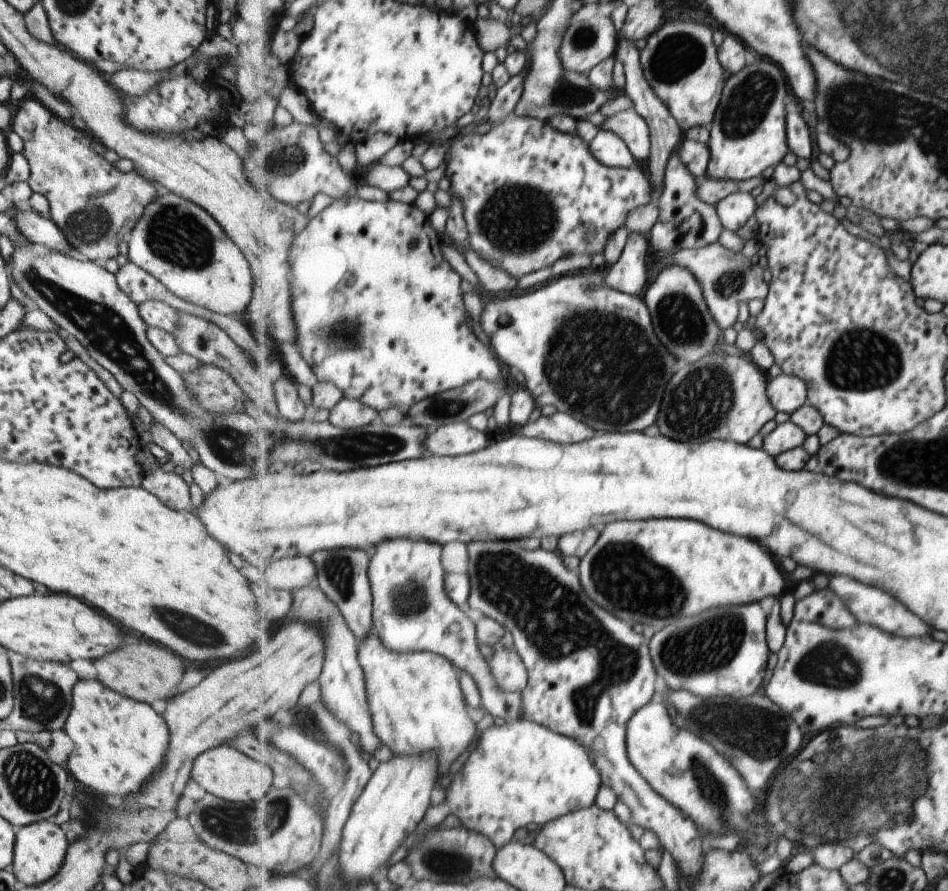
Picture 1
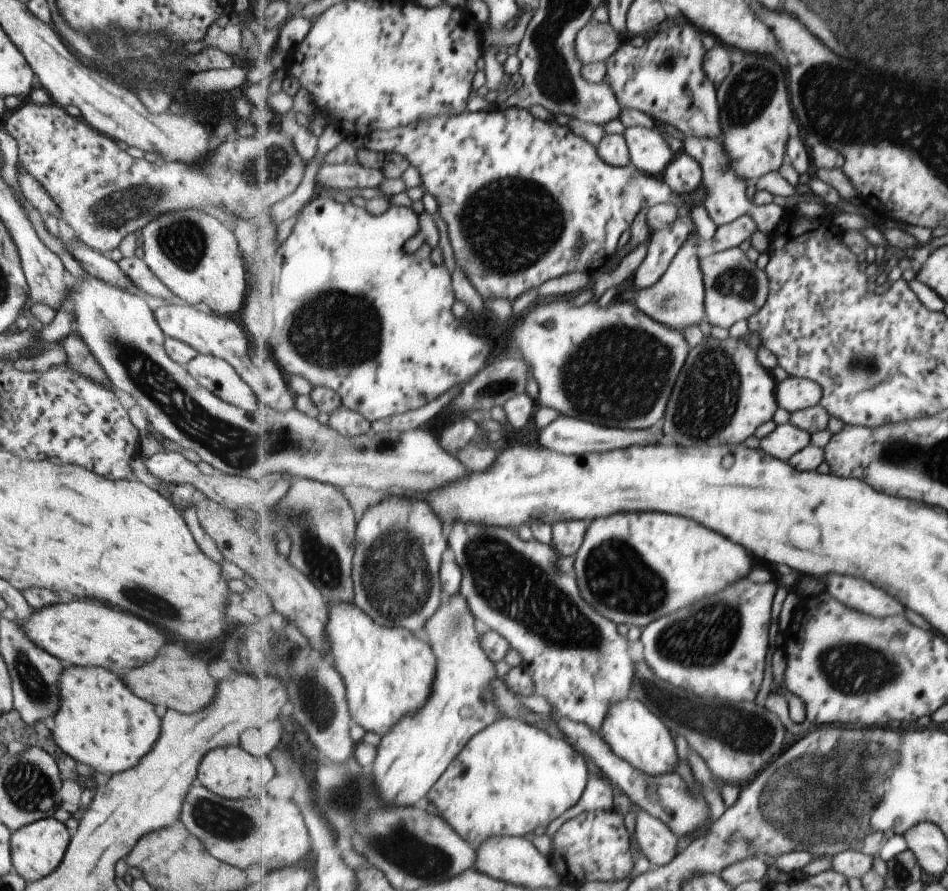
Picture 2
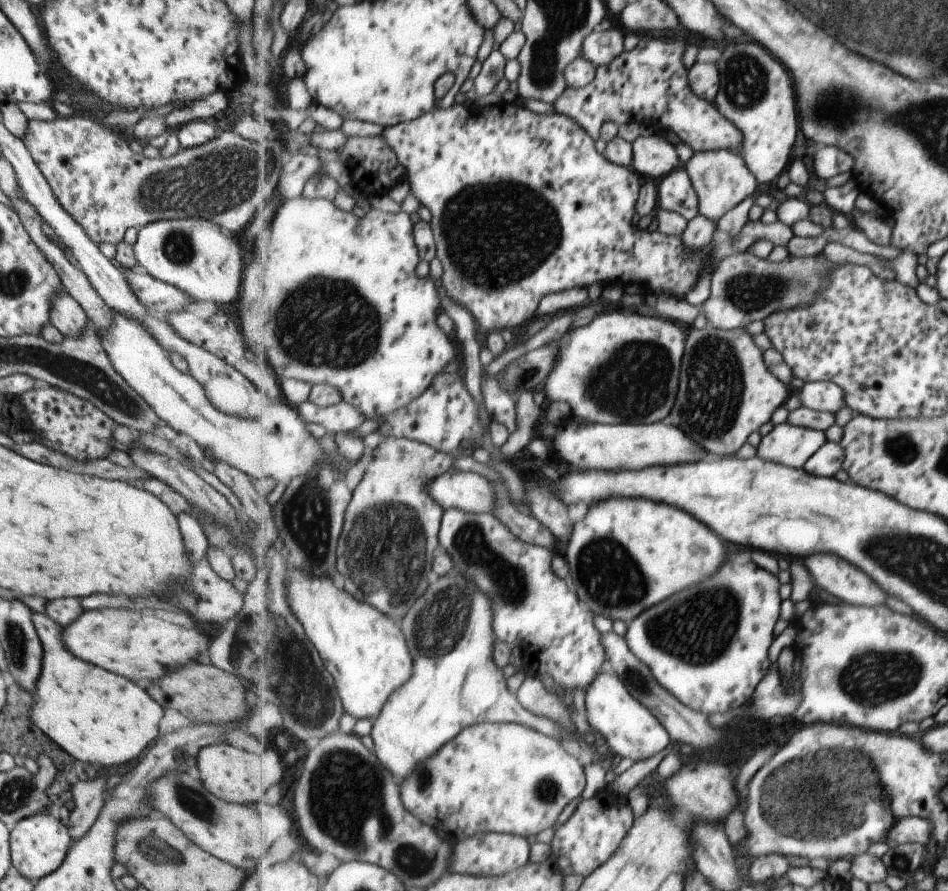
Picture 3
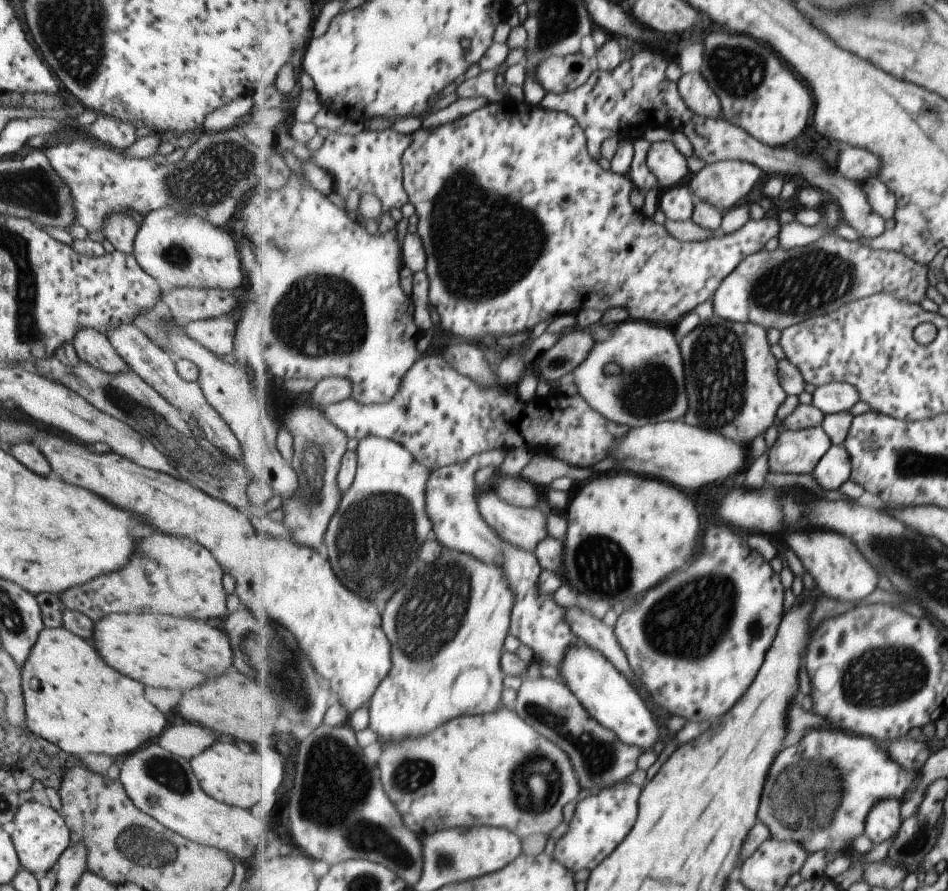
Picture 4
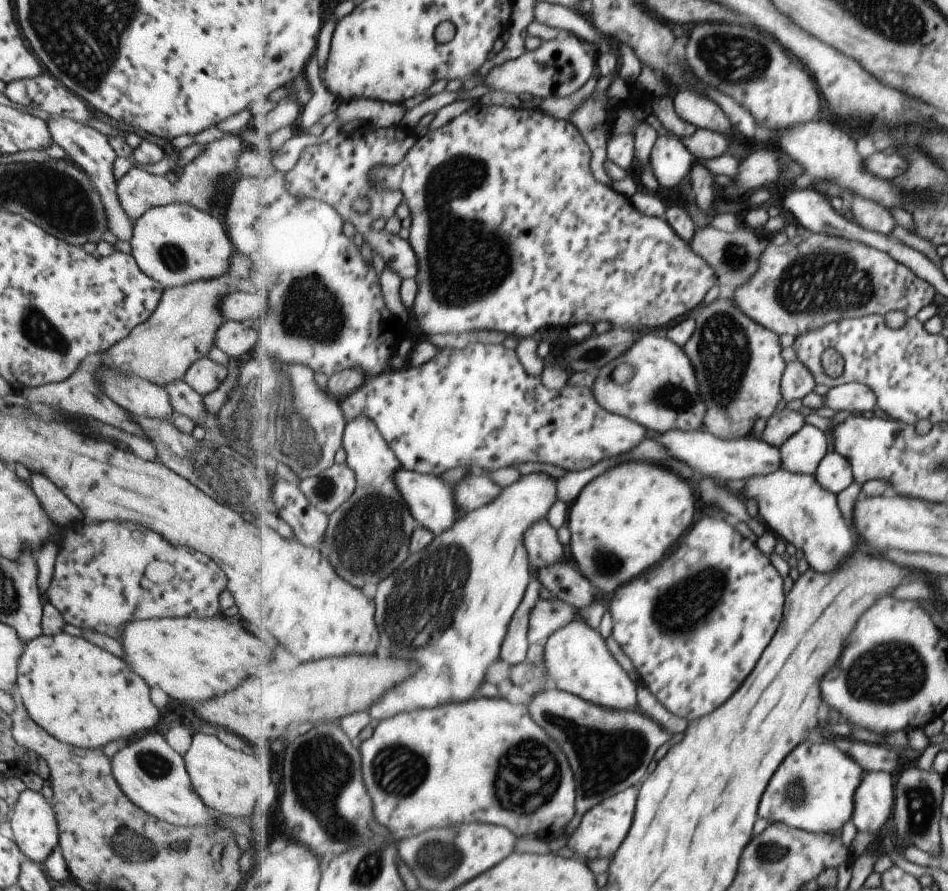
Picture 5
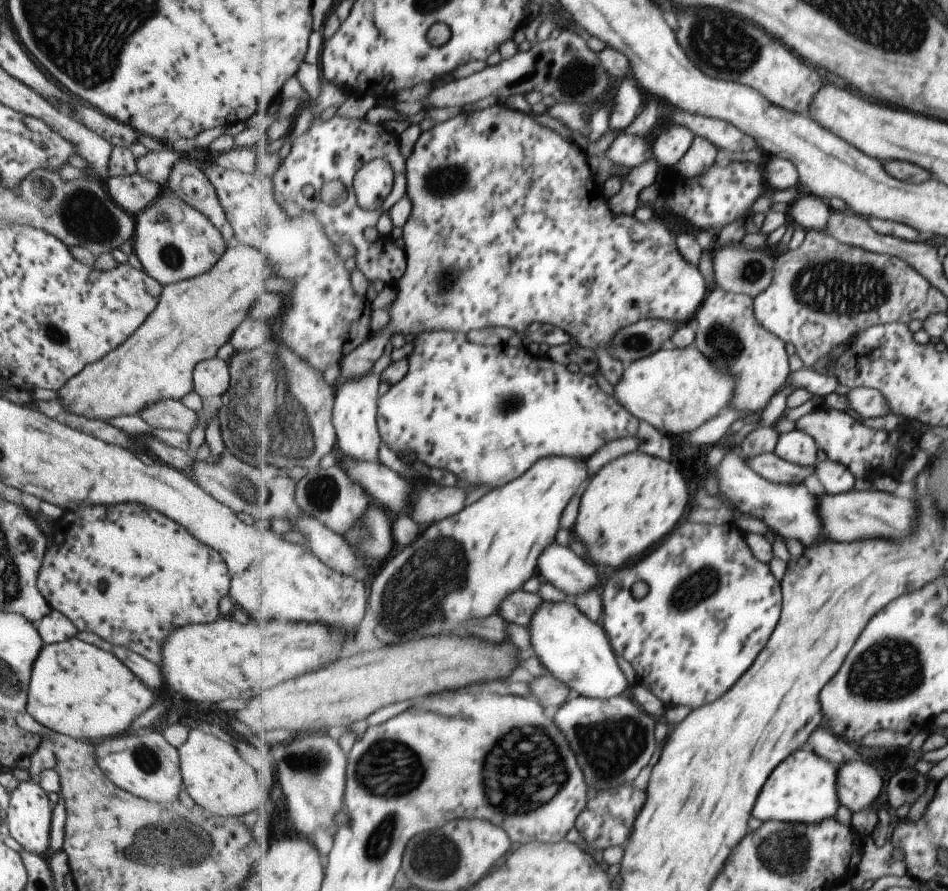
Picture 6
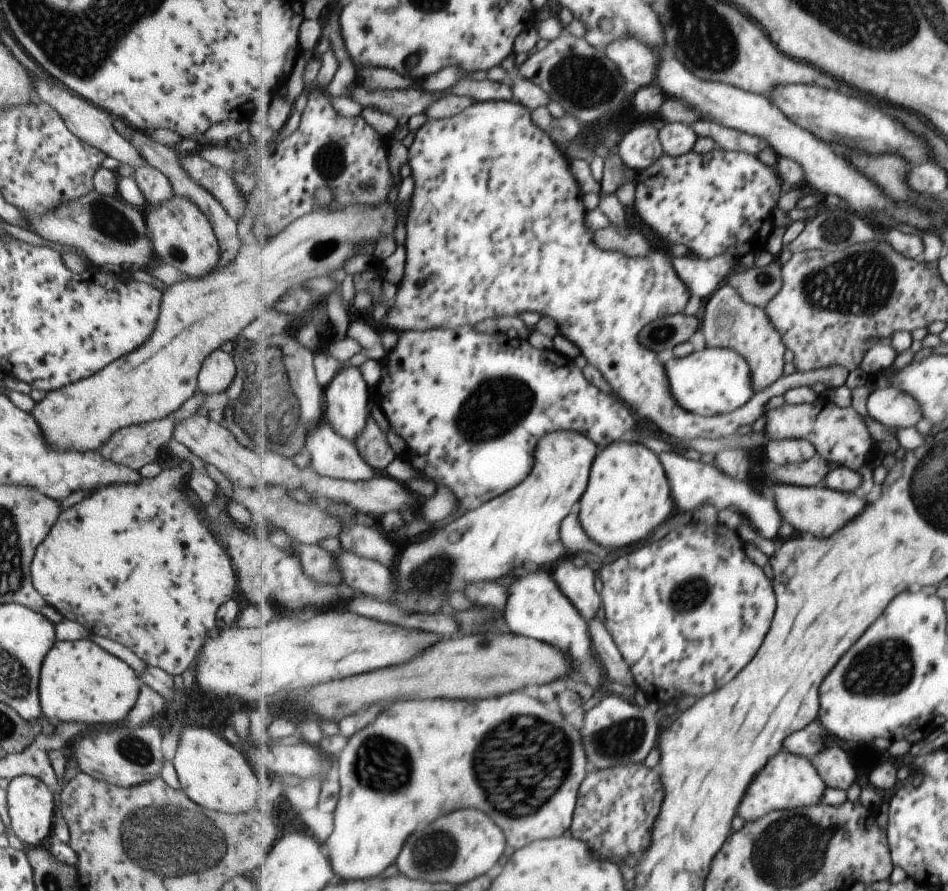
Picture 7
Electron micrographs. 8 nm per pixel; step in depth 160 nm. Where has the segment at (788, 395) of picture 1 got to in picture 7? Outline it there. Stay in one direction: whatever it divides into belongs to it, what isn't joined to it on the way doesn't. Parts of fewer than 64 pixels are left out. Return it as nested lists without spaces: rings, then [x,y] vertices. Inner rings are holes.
[[[886,387],[868,395],[865,409],[870,418],[885,427],[901,429],[921,422],[921,406],[899,388]]]

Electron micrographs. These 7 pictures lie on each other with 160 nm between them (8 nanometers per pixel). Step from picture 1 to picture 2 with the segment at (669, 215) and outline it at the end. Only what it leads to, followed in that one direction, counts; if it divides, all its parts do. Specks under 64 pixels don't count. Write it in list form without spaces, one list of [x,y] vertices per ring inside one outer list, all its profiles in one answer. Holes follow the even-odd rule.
[[[686,211],[680,212],[678,220],[668,229],[653,232],[647,258],[632,279],[633,287],[640,291],[655,286],[693,233],[699,234],[696,224]]]

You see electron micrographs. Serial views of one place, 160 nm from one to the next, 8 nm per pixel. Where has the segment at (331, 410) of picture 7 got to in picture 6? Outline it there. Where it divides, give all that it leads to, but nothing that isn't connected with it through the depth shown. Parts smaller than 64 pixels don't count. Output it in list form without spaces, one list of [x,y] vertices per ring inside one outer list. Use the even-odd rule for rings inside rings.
[[[369,372],[363,378],[341,381],[335,388],[333,421],[337,434],[337,451],[344,457],[357,458],[363,462],[380,462],[379,448],[381,448],[382,437],[377,416],[381,381],[382,374]]]

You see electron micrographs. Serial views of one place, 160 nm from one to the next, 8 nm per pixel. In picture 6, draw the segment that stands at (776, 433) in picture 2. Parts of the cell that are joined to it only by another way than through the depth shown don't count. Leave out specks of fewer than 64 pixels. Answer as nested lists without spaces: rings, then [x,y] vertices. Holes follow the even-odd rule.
[[[795,428],[781,435],[774,454],[792,464],[814,468],[819,458],[819,447],[811,434]]]

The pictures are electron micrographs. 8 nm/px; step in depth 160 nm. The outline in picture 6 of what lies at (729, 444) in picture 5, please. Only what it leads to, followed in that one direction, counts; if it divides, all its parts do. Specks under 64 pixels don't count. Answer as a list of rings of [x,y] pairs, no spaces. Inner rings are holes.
[[[765,452],[765,454],[757,454],[753,458],[742,458],[742,460],[763,478],[779,484],[799,484],[816,473],[815,468],[792,464],[774,452]]]

